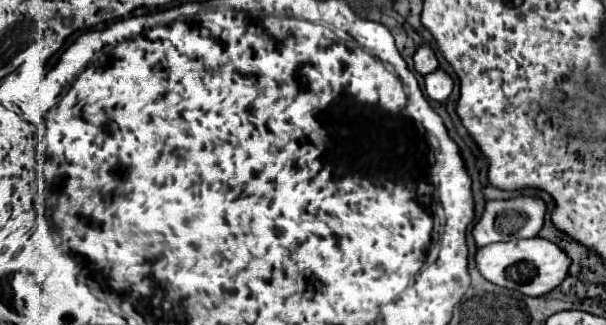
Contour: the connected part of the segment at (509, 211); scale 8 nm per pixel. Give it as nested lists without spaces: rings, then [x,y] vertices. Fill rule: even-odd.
[[[516,195],[512,199],[494,199],[486,201],[484,213],[480,221],[474,225],[472,235],[478,247],[486,247],[496,241],[512,241],[512,239],[530,239],[536,237],[544,225],[544,215],[546,215],[546,203],[540,197],[530,197],[530,195]]]

